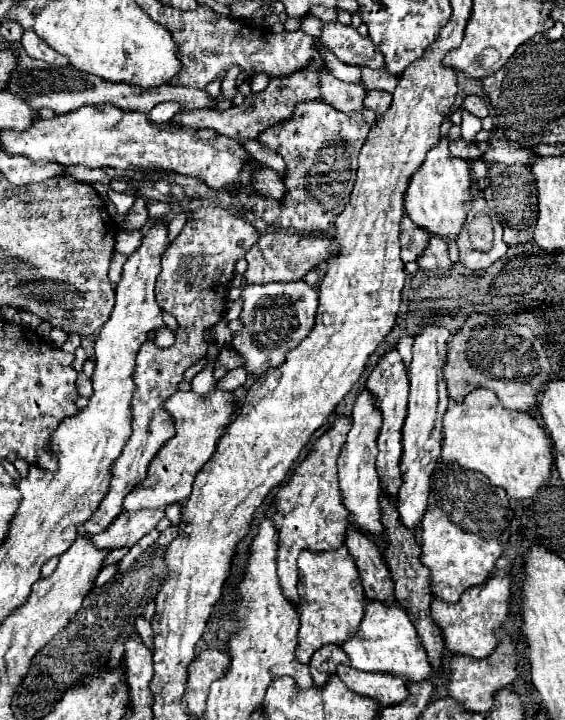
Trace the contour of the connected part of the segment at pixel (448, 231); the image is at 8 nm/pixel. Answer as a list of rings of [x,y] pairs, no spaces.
[[[442,136],[436,148],[430,148],[424,164],[416,170],[416,174],[412,174],[412,180],[408,182],[408,192],[404,192],[406,214],[412,218],[414,224],[426,228],[430,234],[454,240],[466,220],[470,202],[468,188],[470,188],[468,164],[462,158],[450,156],[448,138]]]

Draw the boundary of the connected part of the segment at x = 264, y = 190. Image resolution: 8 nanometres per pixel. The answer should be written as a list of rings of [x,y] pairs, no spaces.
[[[260,168],[260,172],[256,172],[250,180],[252,180],[252,188],[262,196],[282,198],[282,194],[284,194],[282,174],[274,172],[272,168]]]

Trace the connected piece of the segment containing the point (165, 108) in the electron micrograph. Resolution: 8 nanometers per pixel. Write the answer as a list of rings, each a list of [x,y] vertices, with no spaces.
[[[162,102],[162,104],[156,104],[152,108],[152,112],[148,114],[148,120],[152,120],[154,124],[162,124],[162,122],[170,122],[174,114],[178,114],[180,110],[184,110],[178,102]]]

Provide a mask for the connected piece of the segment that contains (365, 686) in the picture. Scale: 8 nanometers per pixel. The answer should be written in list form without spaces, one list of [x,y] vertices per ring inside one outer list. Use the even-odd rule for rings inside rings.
[[[340,664],[336,674],[352,692],[374,698],[382,704],[398,704],[408,696],[404,680],[398,676],[384,676],[384,672],[360,672],[346,664]]]

